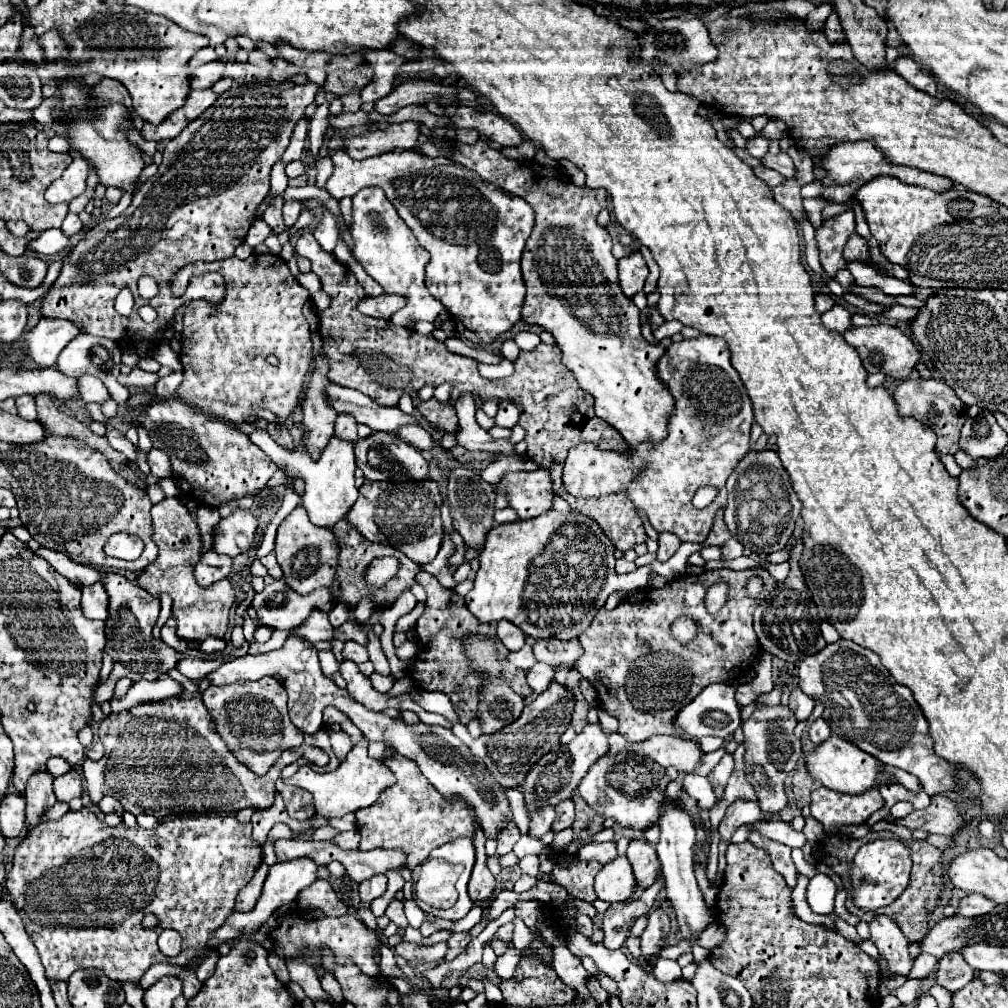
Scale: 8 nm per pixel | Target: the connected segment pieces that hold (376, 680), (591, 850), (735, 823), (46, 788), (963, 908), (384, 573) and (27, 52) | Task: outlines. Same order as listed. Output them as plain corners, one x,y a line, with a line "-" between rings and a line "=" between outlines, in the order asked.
372,673
370,679
372,679
374,689
380,691
380,693
386,693
386,691
392,687
392,679
390,679
390,677
384,677
384,675
380,675
380,673
=
608,841
608,843
588,843
588,845
584,845
580,851
578,851
578,859
596,859
598,863
608,863
608,861
612,861
614,857
616,857
618,853
616,853
616,845
614,845
614,841
=
736,801
732,803
728,809
726,809
726,815
718,827
718,833
720,833
720,839
730,843
730,837
734,835
734,831
744,825
744,823
758,823
758,821
764,821
764,813
760,811
758,803
756,801
=
38,771
38,775
30,775
26,783
26,823
34,827
40,815
56,803
56,795
52,791
52,775
48,771
=
970,893
966,897
960,899
958,907
956,907
956,913
958,915
964,915
964,917
978,917
982,913
990,913
994,909
994,901
986,899
984,895
978,895
978,893
=
378,557
366,569
364,575
366,585
374,589
382,589
398,573
398,569
400,569
400,561
396,557
=
36,39
28,41
22,45
22,55
26,61
34,61
34,63
42,63
42,49
38,47

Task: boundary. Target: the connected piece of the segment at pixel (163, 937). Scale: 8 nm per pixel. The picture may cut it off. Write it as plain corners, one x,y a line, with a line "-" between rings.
166,929
164,933
160,933
158,937
158,947
166,957
178,957
182,951
182,939
176,931

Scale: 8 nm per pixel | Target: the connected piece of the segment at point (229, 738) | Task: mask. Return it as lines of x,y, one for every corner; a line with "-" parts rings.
264,677
258,681
232,683
224,687
212,685
202,693
202,701
208,707
222,741
254,773
266,773
278,759
276,751
284,751
286,747
290,747
294,725
288,717
286,689
280,681

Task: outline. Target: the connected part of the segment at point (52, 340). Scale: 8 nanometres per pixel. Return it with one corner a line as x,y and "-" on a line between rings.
40,319
38,325
24,333
22,349
30,361
38,365
54,365
66,343
70,343
70,339
80,333
82,331
70,321

